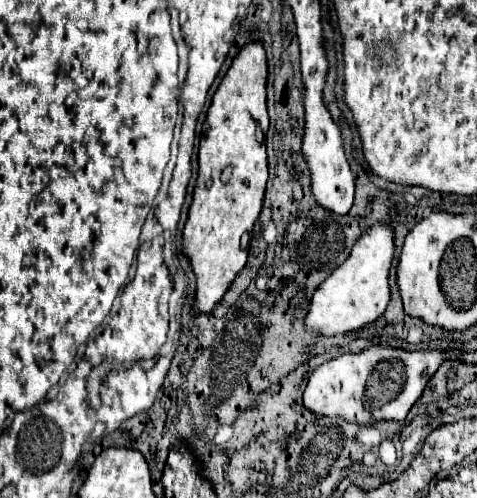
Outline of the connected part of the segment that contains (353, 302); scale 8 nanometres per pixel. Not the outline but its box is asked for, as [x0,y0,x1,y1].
[304,223,394,337]

